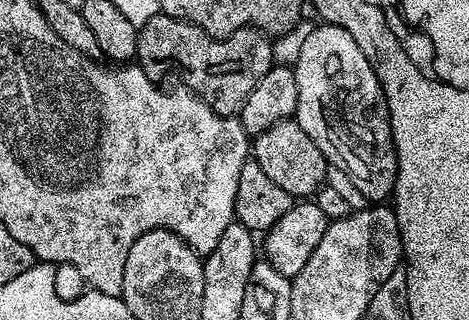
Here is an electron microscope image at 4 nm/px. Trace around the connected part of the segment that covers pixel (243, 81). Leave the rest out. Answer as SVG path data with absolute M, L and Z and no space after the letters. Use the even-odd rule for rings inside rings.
M153 16L146 25L138 30L138 67L148 74L148 78L155 82L162 82L165 76L175 76L177 83L189 92L195 92L201 100L216 114L237 117L241 113L244 102L248 102L248 94L256 90L256 82L268 74L268 70L275 65L273 58L273 43L271 37L256 28L241 28L230 36L209 36L200 26L189 24L186 20L177 20L171 16Z

